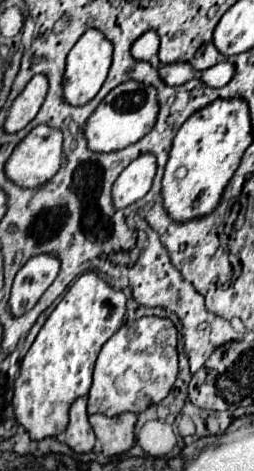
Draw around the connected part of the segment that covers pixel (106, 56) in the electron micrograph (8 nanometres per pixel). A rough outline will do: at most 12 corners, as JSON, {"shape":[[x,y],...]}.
{"shape":[[87,29],[67,55],[63,99],[87,105],[107,79],[113,45]]}

